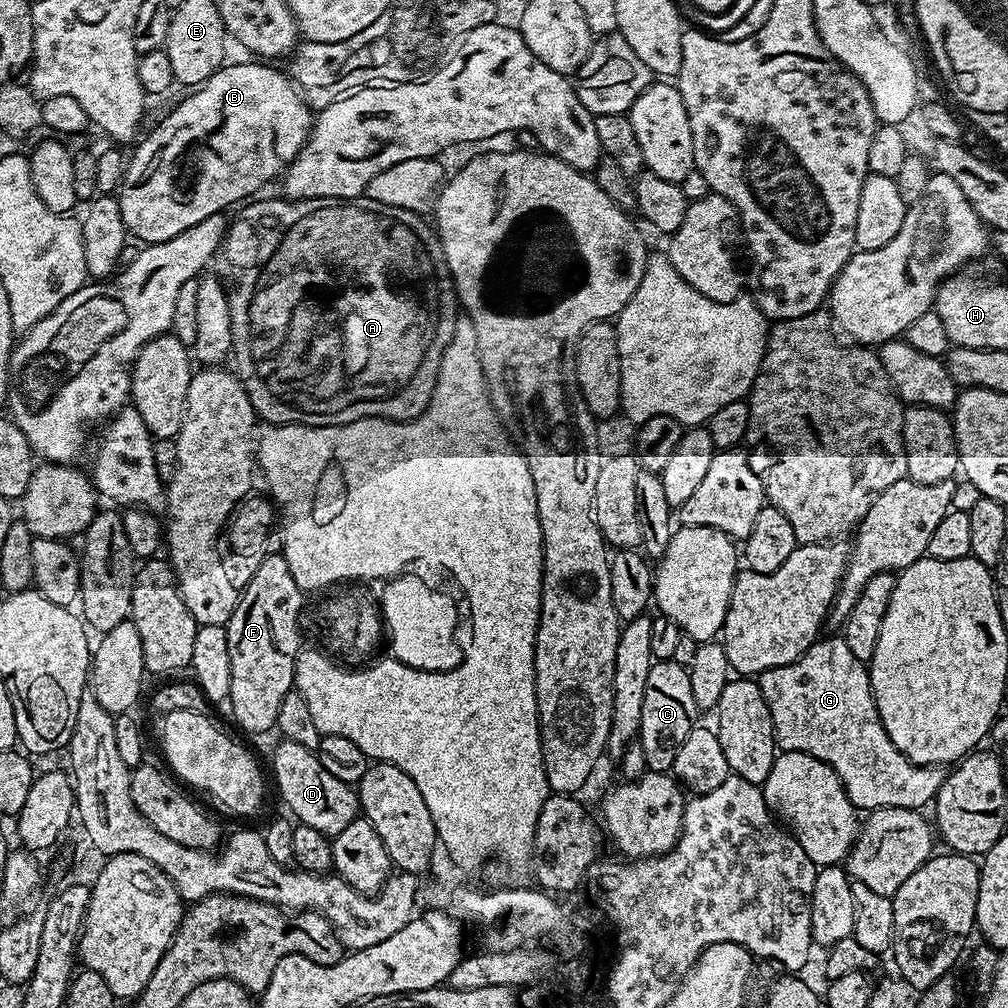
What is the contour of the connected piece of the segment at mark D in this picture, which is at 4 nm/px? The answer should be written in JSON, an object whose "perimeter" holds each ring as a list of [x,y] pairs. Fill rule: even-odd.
{"perimeter":[[[292,740],[280,742],[272,756],[272,772],[276,775],[276,788],[285,806],[293,812],[291,815],[299,823],[314,826],[314,830],[326,837],[342,834],[342,830],[361,815],[357,789],[330,774],[313,749]]]}

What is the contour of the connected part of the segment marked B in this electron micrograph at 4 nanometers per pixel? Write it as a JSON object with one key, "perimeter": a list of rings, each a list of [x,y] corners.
{"perimeter":[[[252,62],[256,64],[231,64],[225,63],[214,73],[205,84],[199,85],[144,141],[141,139],[135,145],[136,153],[130,156],[124,170],[124,180],[120,183],[118,189],[118,199],[121,206],[121,214],[127,231],[137,236],[138,239],[144,240],[145,245],[157,244],[163,240],[174,238],[182,234],[190,226],[202,222],[211,216],[219,216],[231,204],[239,205],[249,198],[255,197],[259,188],[264,188],[272,179],[279,177],[289,164],[294,162],[294,158],[302,150],[302,146],[308,141],[308,133],[312,131],[314,123],[313,109],[309,108],[304,102],[303,95],[298,91],[295,84],[283,71],[271,68],[268,62]]]}

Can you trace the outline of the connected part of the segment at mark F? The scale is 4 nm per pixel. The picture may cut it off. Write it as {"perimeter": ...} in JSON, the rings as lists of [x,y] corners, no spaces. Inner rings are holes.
{"perimeter":[[[282,554],[266,557],[262,566],[254,570],[254,578],[240,592],[240,601],[234,605],[232,616],[226,621],[228,645],[230,646],[230,694],[232,716],[248,732],[272,732],[276,727],[278,709],[282,698],[293,691],[296,679],[296,655],[302,650],[300,644],[300,607],[304,604],[305,593],[294,582],[290,566]]]}

